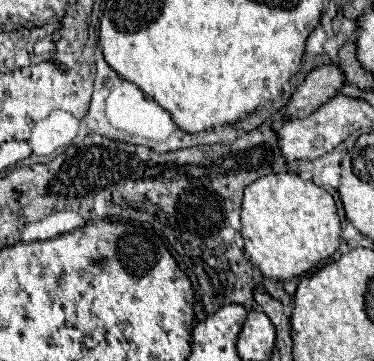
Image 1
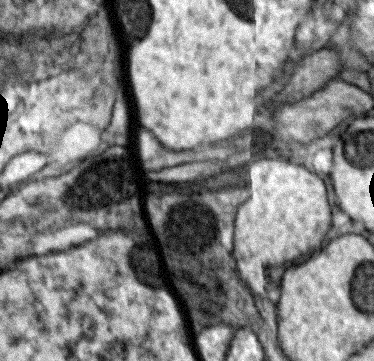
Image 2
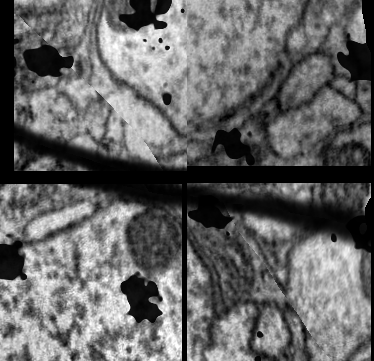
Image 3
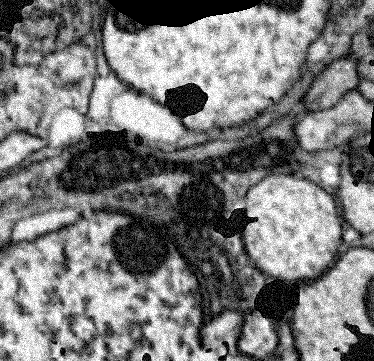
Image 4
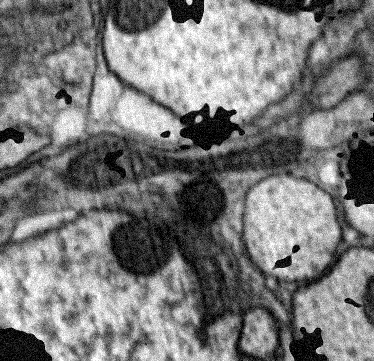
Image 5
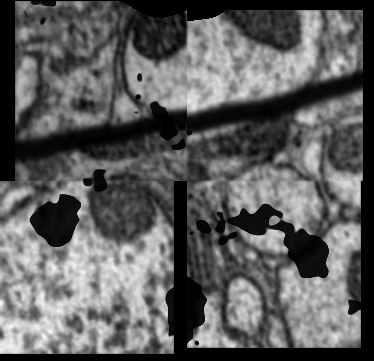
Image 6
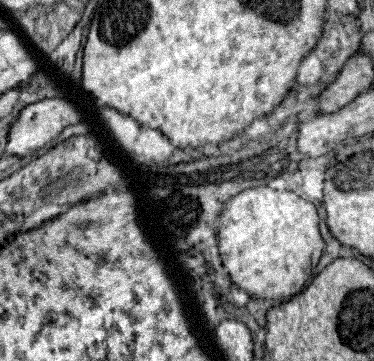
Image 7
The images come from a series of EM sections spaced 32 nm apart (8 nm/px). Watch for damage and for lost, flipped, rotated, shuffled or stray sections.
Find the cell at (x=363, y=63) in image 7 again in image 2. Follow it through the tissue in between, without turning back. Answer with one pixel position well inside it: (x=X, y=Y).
(x=316, y=70)

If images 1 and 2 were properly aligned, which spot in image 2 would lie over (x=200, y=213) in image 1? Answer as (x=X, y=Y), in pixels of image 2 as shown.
(x=191, y=231)

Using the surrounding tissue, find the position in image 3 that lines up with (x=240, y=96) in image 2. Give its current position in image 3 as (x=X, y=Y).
(x=229, y=68)

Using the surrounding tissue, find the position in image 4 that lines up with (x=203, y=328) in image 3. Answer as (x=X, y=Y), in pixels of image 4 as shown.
(x=189, y=332)

